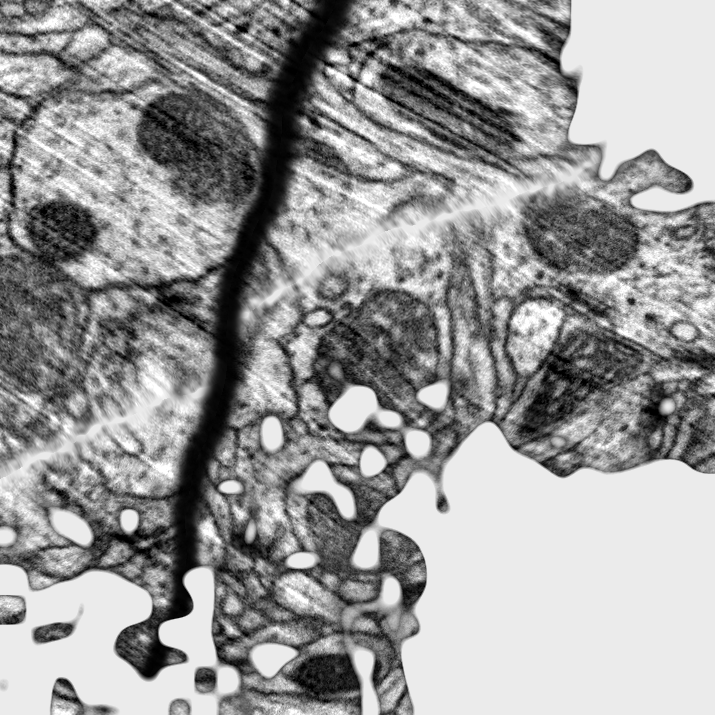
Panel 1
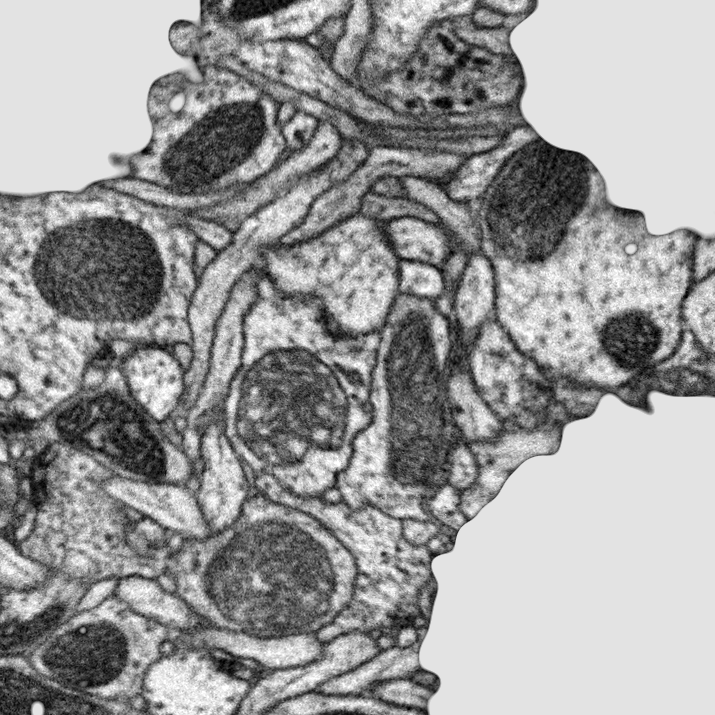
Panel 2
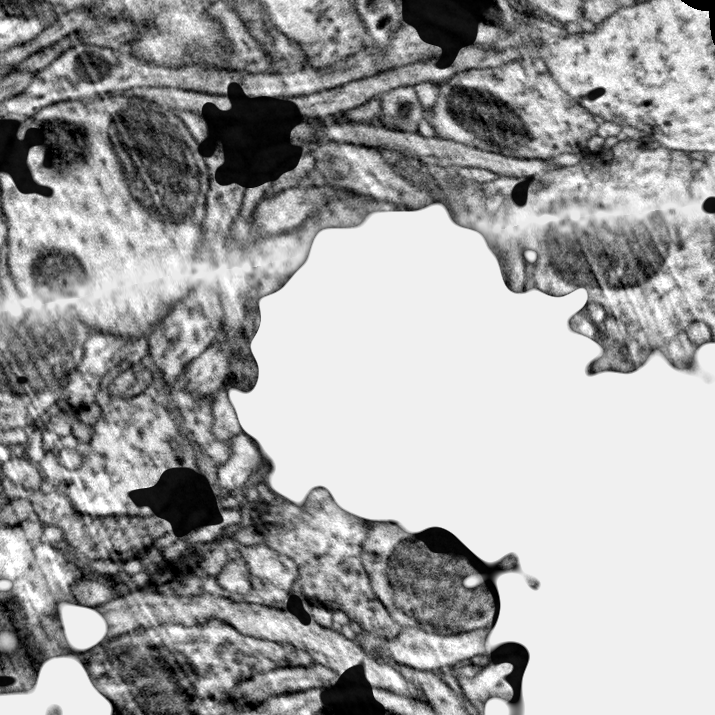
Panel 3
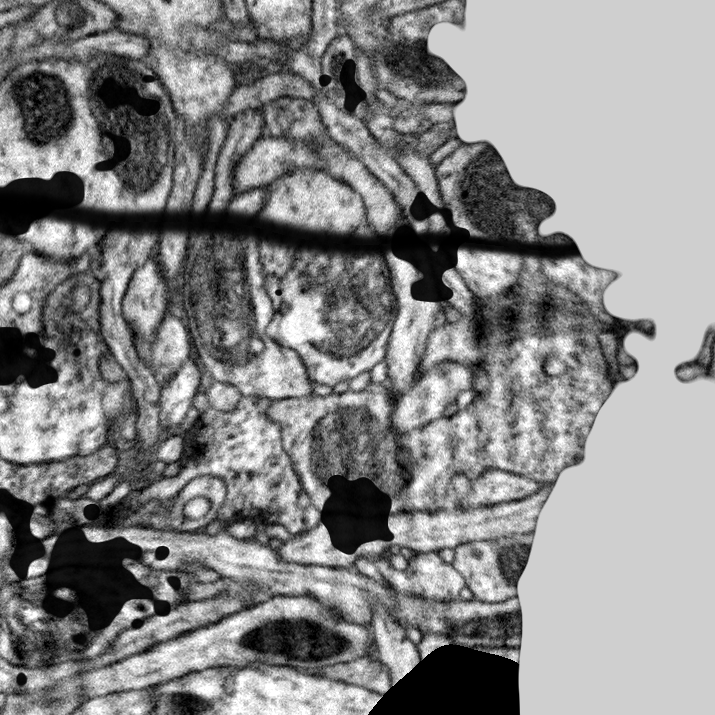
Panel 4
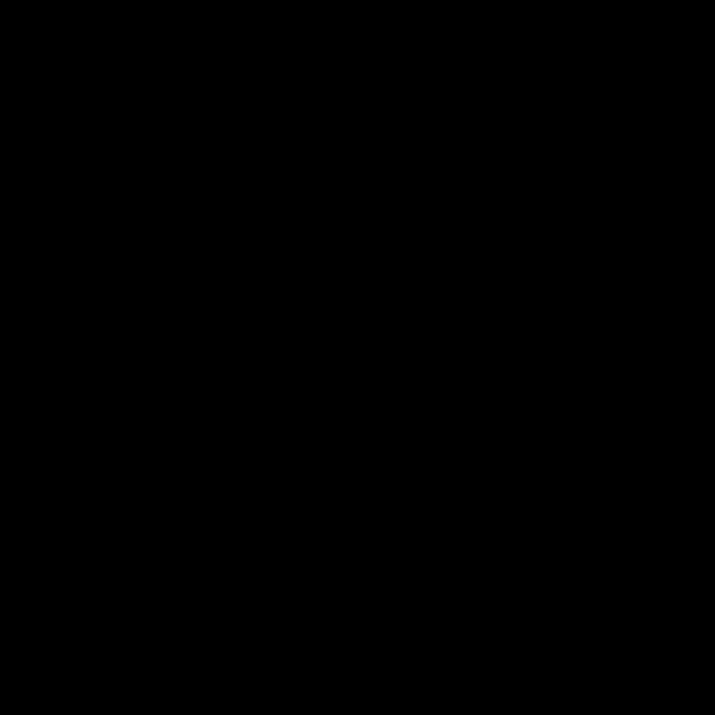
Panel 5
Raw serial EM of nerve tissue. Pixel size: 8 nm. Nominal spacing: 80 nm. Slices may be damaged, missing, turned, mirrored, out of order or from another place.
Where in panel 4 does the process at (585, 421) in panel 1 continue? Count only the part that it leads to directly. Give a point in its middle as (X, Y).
(427, 398)

